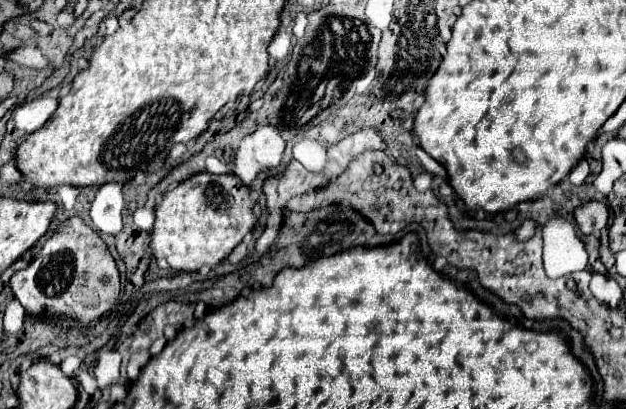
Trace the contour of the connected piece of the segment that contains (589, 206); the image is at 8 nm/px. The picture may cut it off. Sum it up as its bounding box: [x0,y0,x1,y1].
[573,202,609,236]

